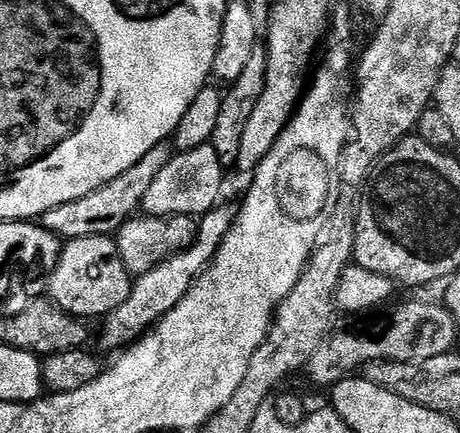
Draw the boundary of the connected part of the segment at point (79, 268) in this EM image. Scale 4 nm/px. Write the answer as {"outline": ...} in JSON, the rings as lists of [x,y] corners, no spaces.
{"outline":[[[115,237],[73,238],[63,243],[58,264],[52,273],[47,275],[46,294],[55,302],[57,308],[67,314],[74,314],[81,320],[100,320],[122,304],[126,304],[133,281],[133,275],[129,274],[126,264],[122,264]]]}

